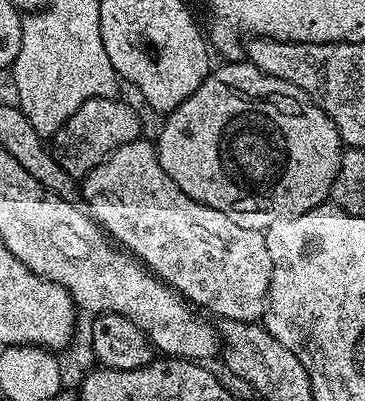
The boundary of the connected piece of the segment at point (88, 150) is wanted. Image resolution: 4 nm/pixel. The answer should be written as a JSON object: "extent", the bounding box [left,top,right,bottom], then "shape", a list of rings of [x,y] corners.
{"extent":[52,98,143,178],"shape":[[[92,98],[67,118],[52,137],[52,155],[66,173],[75,178],[85,177],[101,160],[117,148],[143,135],[142,120],[138,112],[122,98]]]}

